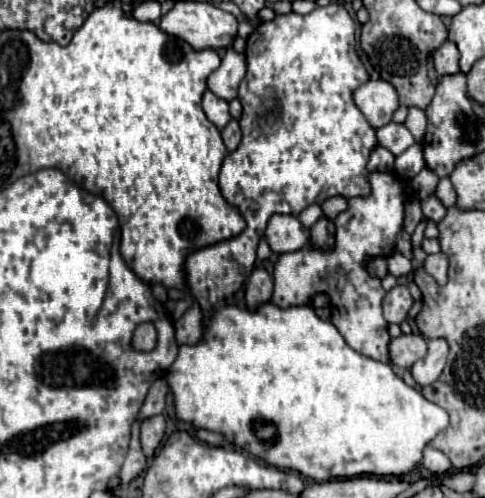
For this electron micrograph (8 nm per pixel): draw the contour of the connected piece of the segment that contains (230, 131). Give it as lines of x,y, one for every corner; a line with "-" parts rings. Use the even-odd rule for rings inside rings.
230,119
230,123
222,129
222,139
224,139
226,149
228,151
234,151
238,147
238,143
240,143
240,137
242,137
242,133
240,133
238,121
236,119

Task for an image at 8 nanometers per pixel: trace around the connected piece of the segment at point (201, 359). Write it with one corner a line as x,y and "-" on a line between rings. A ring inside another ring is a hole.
264,303
258,307
256,313
250,313
248,309
240,309
234,305
222,307
222,311
214,311
208,317
206,333
198,345
180,345
178,357
167,371
170,372
166,373
166,381
174,393
176,415
182,421
192,423
194,427
222,433
228,443
264,459
268,465
278,469
294,469
306,477
312,477
314,481
328,481
334,477
358,477
358,475
378,475
378,477
406,475
422,461
424,447
444,429
444,415
448,415
444,409
430,403
420,391
406,385
390,363
376,361
348,347
348,343
338,333
338,329
330,321
322,321
308,305
282,309
276,307
274,303

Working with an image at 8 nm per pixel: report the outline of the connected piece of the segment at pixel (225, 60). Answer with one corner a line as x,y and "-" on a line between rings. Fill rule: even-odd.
232,47
224,53
220,67
208,77
208,89
220,99
234,99
240,81
246,75
246,57

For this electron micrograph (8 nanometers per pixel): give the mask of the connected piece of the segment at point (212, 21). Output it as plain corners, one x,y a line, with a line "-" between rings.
176,1
174,7
162,15
158,27
174,37
184,39
190,43
194,49
226,49
232,45
236,31
238,31
238,21
234,15
222,11
220,7
212,3
200,3
200,1

